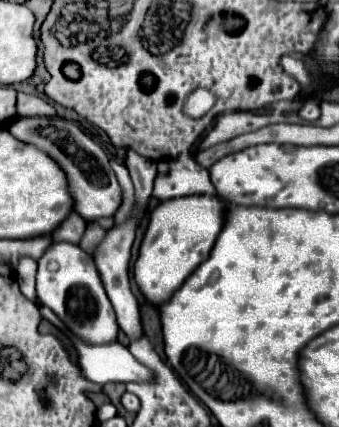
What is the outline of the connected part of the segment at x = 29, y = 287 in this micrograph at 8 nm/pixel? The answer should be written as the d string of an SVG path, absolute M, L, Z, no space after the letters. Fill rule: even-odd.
M22 258L16 268L16 278L18 278L22 294L28 300L36 302L36 260Z

